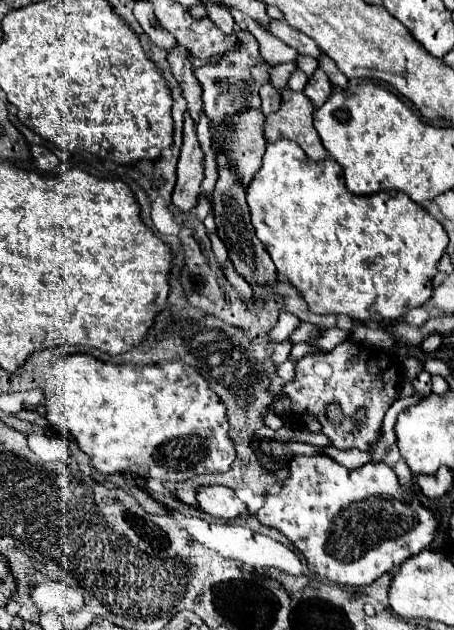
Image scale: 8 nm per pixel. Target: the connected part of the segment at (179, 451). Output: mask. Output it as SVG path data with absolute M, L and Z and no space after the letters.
M65 355L55 361L45 381L45 417L51 425L67 429L79 447L91 457L91 465L103 475L115 471L137 473L161 481L185 481L201 473L223 473L235 461L235 445L229 437L225 403L211 391L205 377L181 361L165 365L117 365L91 355Z

